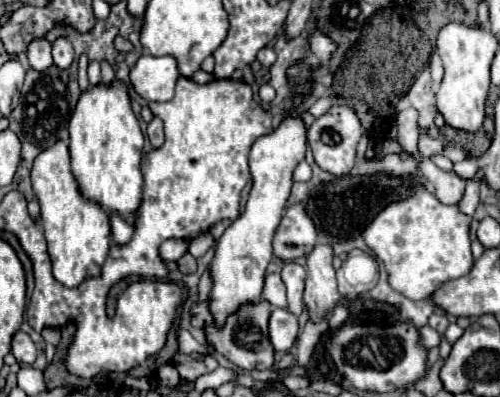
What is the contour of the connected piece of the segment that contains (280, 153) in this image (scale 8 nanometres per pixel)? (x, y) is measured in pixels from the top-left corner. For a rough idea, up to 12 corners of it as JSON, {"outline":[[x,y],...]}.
{"outline":[[287,116],[249,154],[253,188],[215,244],[217,328],[261,300],[305,126]]}

